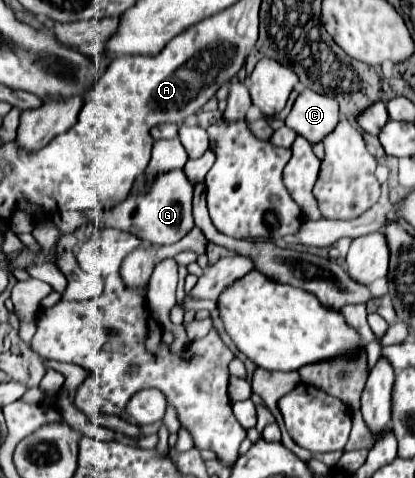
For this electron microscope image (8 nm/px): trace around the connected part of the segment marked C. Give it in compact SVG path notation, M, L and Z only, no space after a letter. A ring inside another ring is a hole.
M304 89L286 117L286 125L308 139L308 143L320 143L338 125L338 101Z

